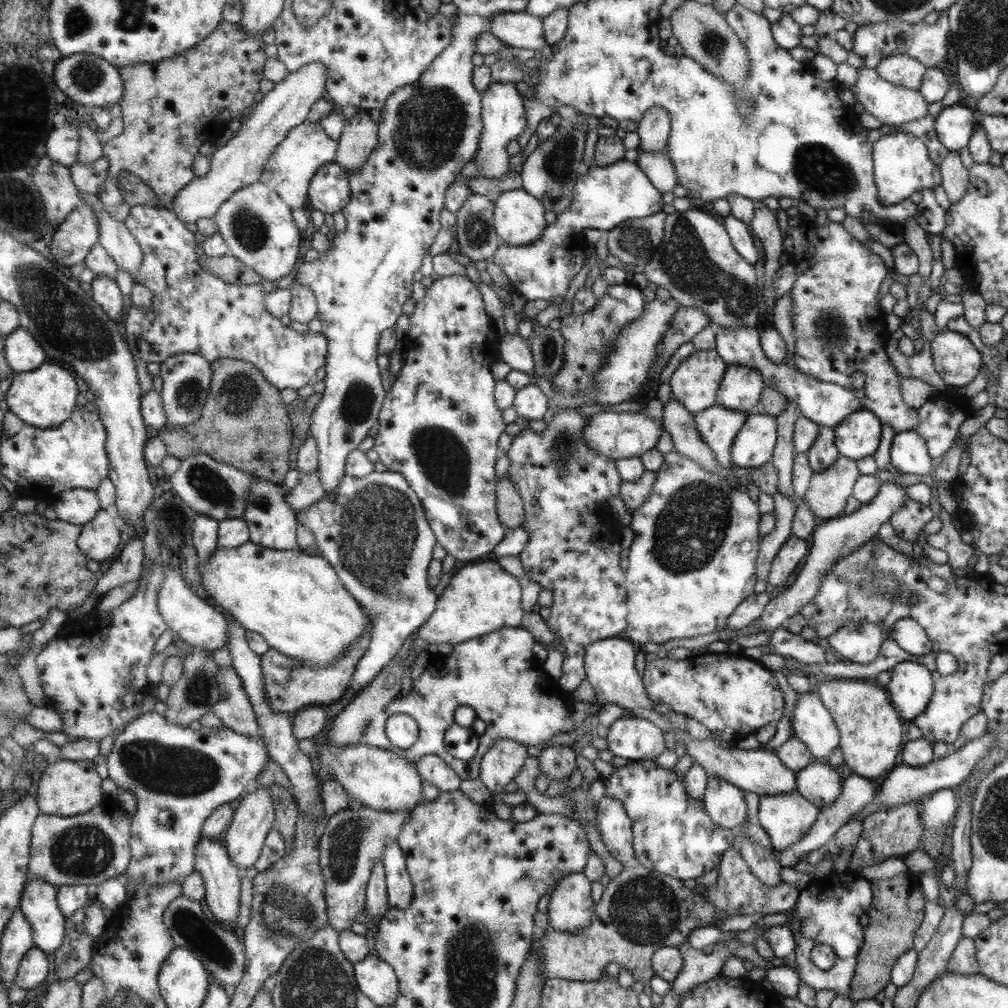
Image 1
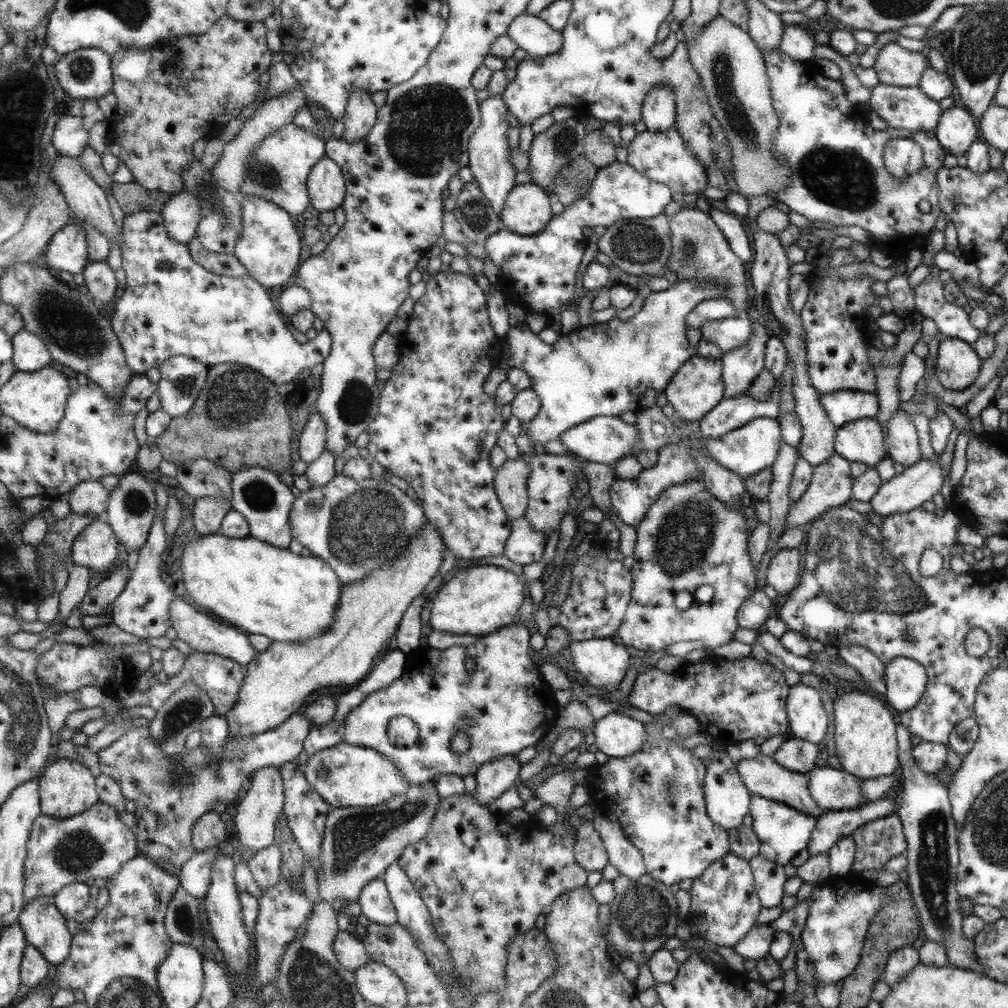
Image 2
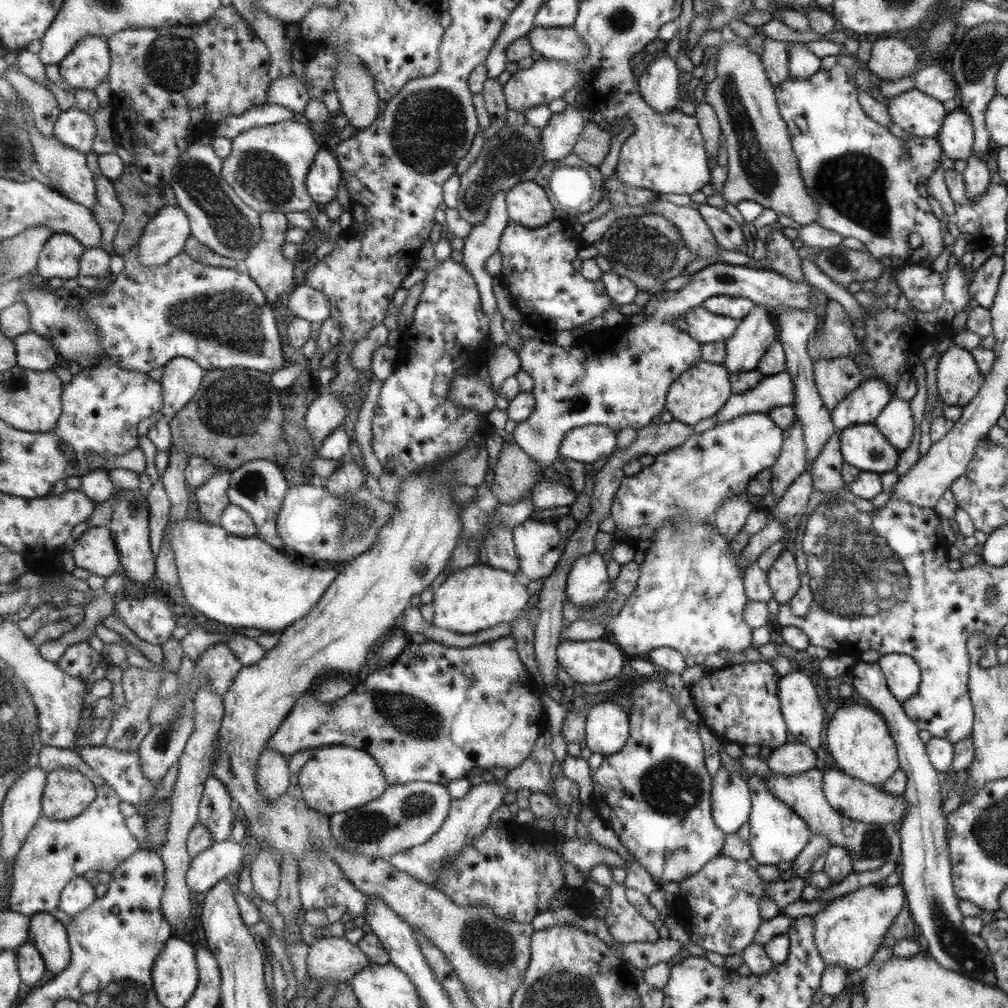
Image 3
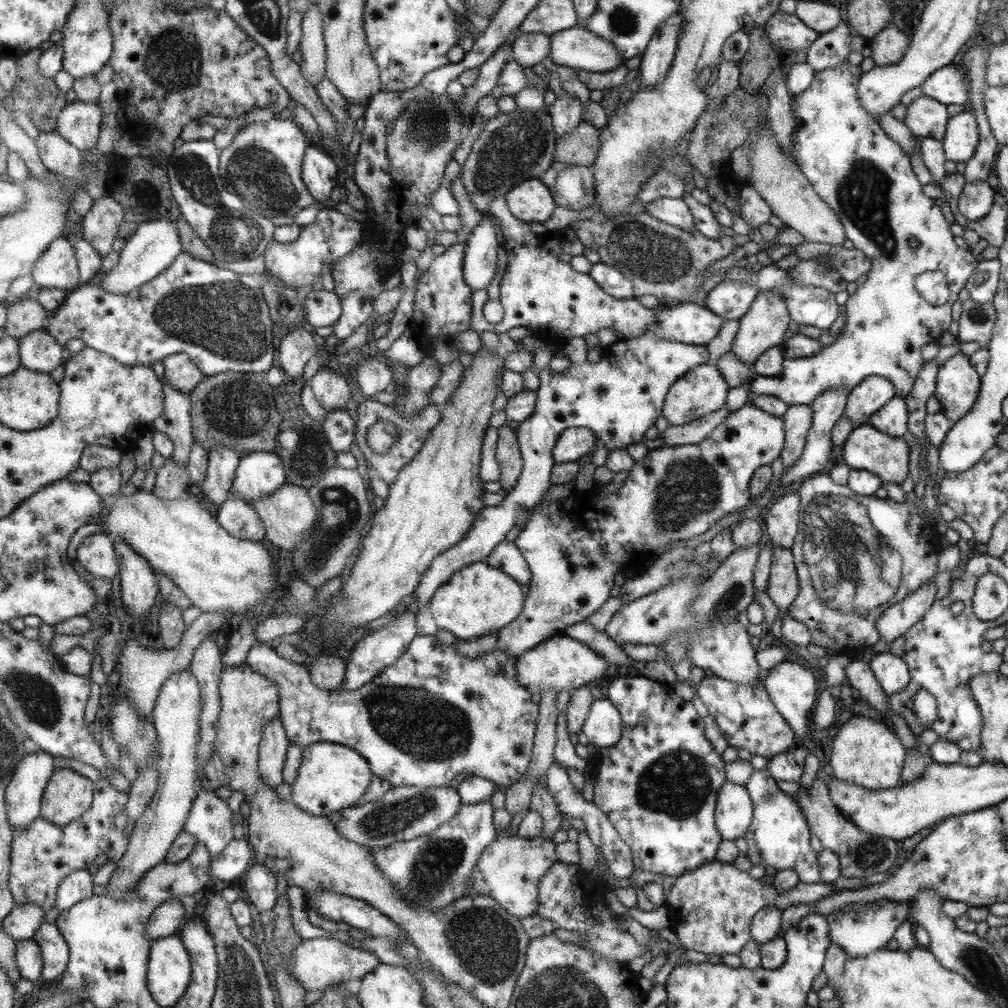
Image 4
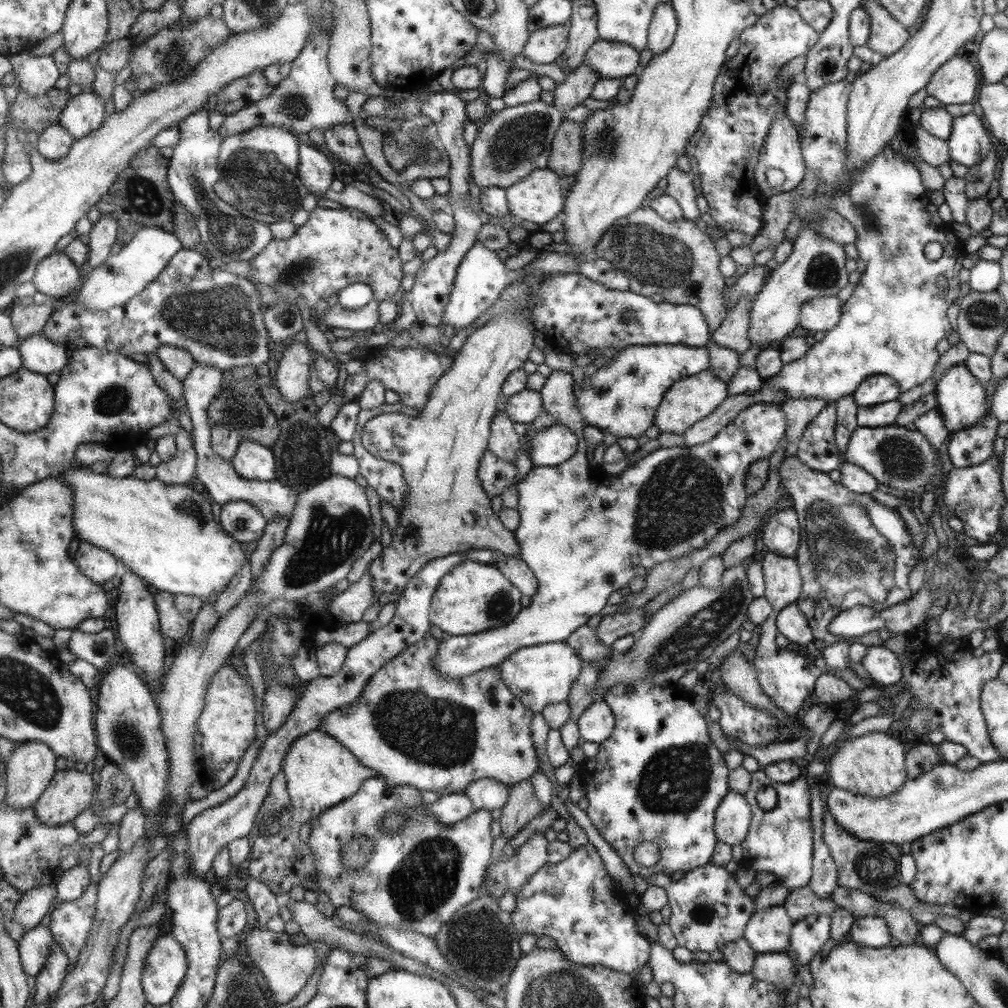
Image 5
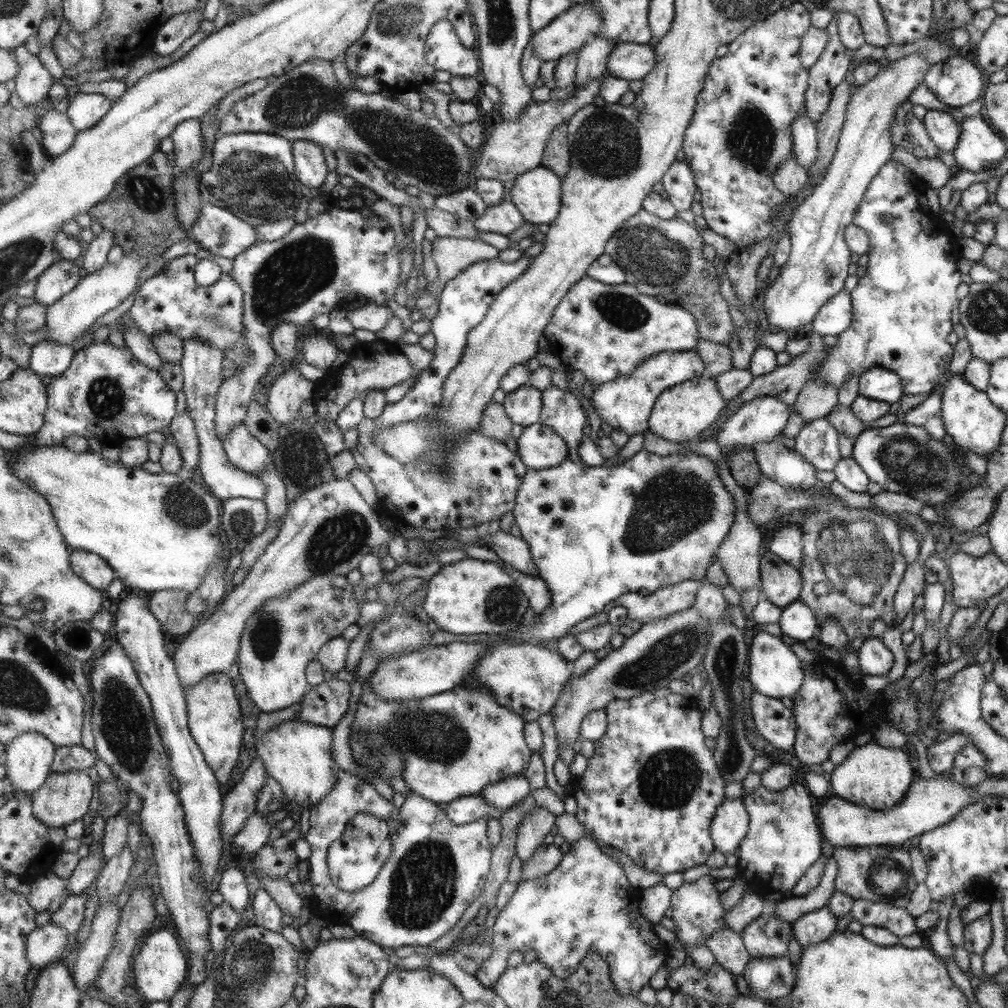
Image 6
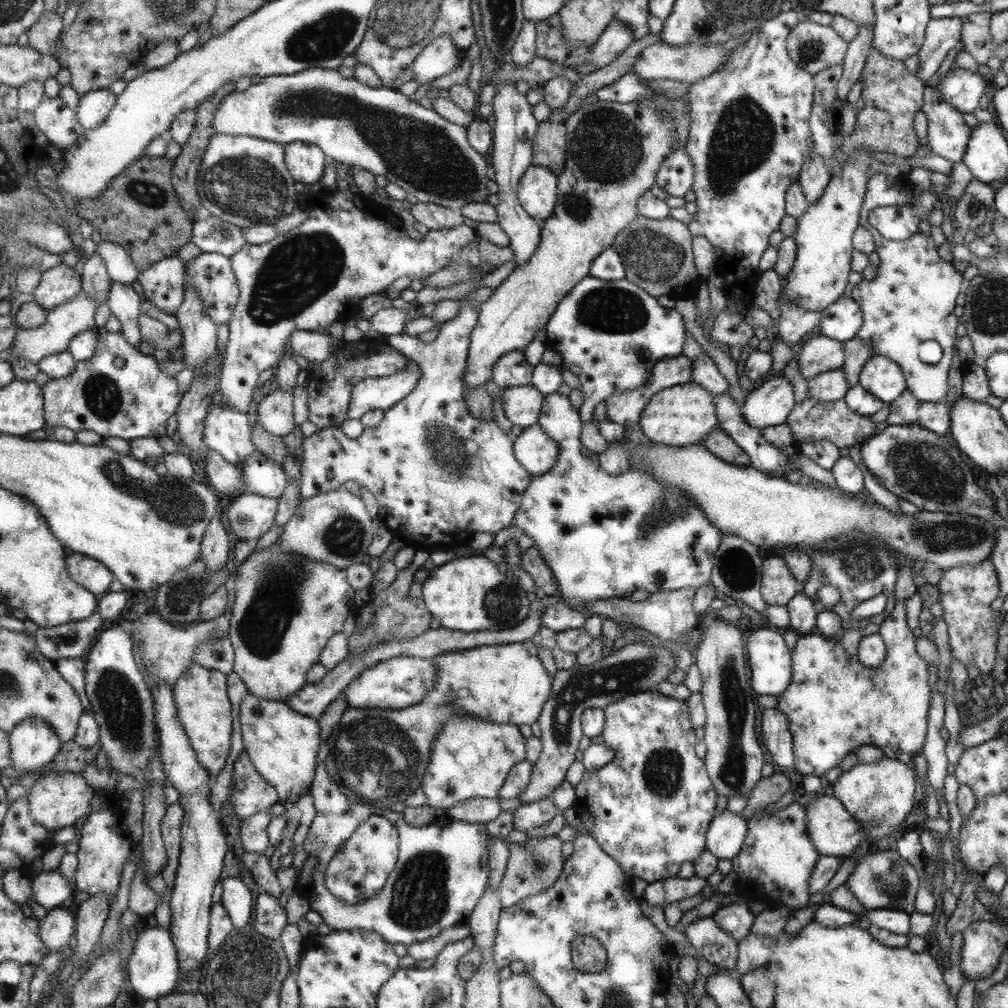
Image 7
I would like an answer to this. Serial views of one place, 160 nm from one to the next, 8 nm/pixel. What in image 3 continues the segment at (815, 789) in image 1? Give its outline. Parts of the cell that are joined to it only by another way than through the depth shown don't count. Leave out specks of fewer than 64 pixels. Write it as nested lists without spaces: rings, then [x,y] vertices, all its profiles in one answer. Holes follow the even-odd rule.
[[[827,770],[822,773],[822,789],[826,801],[831,808],[845,818],[865,824],[900,824],[902,816],[908,810],[905,799],[901,795],[883,792],[877,786],[865,784],[847,773],[839,770]]]

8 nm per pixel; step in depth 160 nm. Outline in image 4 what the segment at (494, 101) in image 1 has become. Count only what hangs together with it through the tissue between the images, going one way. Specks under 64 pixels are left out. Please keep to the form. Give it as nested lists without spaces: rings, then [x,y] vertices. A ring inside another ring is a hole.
[[[483,216],[468,236],[464,249],[464,280],[473,292],[487,288],[493,280],[497,247],[495,229]]]

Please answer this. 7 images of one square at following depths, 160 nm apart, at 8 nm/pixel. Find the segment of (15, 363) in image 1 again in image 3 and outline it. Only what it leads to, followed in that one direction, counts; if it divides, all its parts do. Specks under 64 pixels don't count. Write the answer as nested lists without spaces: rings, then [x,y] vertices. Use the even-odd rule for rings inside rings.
[[[33,330],[14,338],[18,365],[32,371],[43,372],[53,369],[57,348],[49,337]]]

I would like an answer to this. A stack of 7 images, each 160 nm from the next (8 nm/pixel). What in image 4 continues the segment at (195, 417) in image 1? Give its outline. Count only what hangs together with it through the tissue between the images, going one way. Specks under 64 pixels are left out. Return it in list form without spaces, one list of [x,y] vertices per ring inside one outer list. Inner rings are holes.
[[[184,352],[168,356],[163,360],[163,364],[169,384],[173,384],[173,388],[177,388],[185,394],[191,394],[206,377],[193,359]]]

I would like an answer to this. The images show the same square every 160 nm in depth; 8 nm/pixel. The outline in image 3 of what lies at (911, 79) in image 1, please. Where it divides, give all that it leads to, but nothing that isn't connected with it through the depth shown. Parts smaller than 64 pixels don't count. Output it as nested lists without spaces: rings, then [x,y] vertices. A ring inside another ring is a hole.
[[[895,37],[873,40],[867,69],[881,81],[893,82],[914,74],[917,54]]]

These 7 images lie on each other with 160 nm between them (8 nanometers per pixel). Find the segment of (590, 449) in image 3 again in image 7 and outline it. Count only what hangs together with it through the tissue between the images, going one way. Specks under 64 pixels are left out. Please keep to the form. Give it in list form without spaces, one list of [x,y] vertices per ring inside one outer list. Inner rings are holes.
[[[537,423],[514,438],[513,449],[516,460],[530,476],[541,476],[550,471],[560,456],[556,443]]]

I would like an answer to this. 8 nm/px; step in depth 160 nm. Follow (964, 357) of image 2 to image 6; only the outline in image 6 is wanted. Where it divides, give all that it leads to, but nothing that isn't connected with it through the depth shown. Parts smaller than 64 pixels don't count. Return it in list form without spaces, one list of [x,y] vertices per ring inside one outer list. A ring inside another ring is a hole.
[[[953,375],[941,387],[940,416],[944,430],[958,447],[981,456],[989,456],[1000,447],[1001,431],[1005,426],[1005,413],[988,400],[987,394],[973,388],[962,375]]]

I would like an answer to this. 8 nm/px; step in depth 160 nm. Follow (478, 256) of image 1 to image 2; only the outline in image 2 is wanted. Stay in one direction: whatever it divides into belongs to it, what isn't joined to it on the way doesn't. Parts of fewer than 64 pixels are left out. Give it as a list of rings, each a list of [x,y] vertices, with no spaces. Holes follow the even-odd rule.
[[[473,179],[462,183],[456,207],[452,212],[467,242],[483,244],[490,234],[497,232],[501,227],[498,216]]]

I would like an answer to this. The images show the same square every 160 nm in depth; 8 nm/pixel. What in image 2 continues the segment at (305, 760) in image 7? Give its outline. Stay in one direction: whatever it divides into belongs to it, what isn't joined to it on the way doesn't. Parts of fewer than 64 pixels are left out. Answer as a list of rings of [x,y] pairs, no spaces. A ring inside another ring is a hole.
[[[341,742],[317,752],[303,766],[309,784],[336,808],[374,807],[408,790],[408,781],[378,749]]]

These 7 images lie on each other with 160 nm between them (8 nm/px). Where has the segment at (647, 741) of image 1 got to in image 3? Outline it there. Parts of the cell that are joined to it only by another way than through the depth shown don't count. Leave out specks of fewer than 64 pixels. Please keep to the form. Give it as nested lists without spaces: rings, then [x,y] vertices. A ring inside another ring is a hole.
[[[605,701],[590,706],[584,724],[584,746],[591,752],[608,755],[617,752],[628,737],[628,718],[619,705]]]

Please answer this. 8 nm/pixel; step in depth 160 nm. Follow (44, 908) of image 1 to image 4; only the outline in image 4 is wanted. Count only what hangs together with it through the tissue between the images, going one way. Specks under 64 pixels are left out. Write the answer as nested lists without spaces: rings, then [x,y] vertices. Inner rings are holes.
[[[56,923],[41,925],[33,939],[44,955],[43,985],[52,986],[65,974],[70,963],[70,947]]]

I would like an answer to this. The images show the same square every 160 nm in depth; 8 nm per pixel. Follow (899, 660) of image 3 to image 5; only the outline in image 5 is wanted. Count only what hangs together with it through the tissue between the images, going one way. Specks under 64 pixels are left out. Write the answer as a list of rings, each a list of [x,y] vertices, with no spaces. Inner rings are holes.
[[[883,644],[866,647],[860,663],[873,684],[885,687],[888,684],[897,684],[903,678],[903,666],[900,665],[899,656]]]

